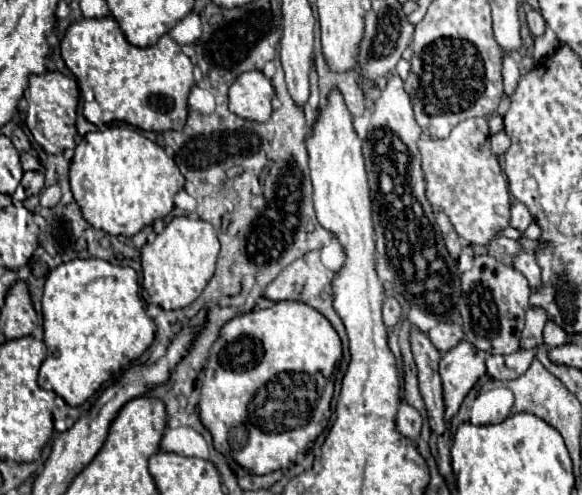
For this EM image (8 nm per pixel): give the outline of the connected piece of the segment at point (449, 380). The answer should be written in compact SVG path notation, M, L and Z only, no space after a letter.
M469 340L459 342L441 358L439 374L443 380L443 396L447 404L445 420L451 420L455 416L467 392L487 372L485 360L487 354L479 352L479 348L475 348Z

